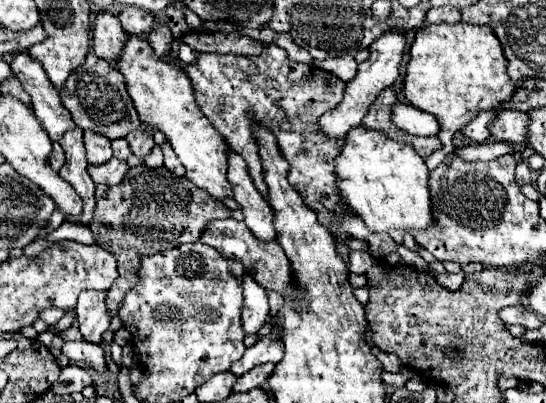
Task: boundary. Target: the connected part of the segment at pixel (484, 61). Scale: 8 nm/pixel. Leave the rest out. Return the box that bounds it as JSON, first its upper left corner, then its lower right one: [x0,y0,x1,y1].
[402,22,516,170]

